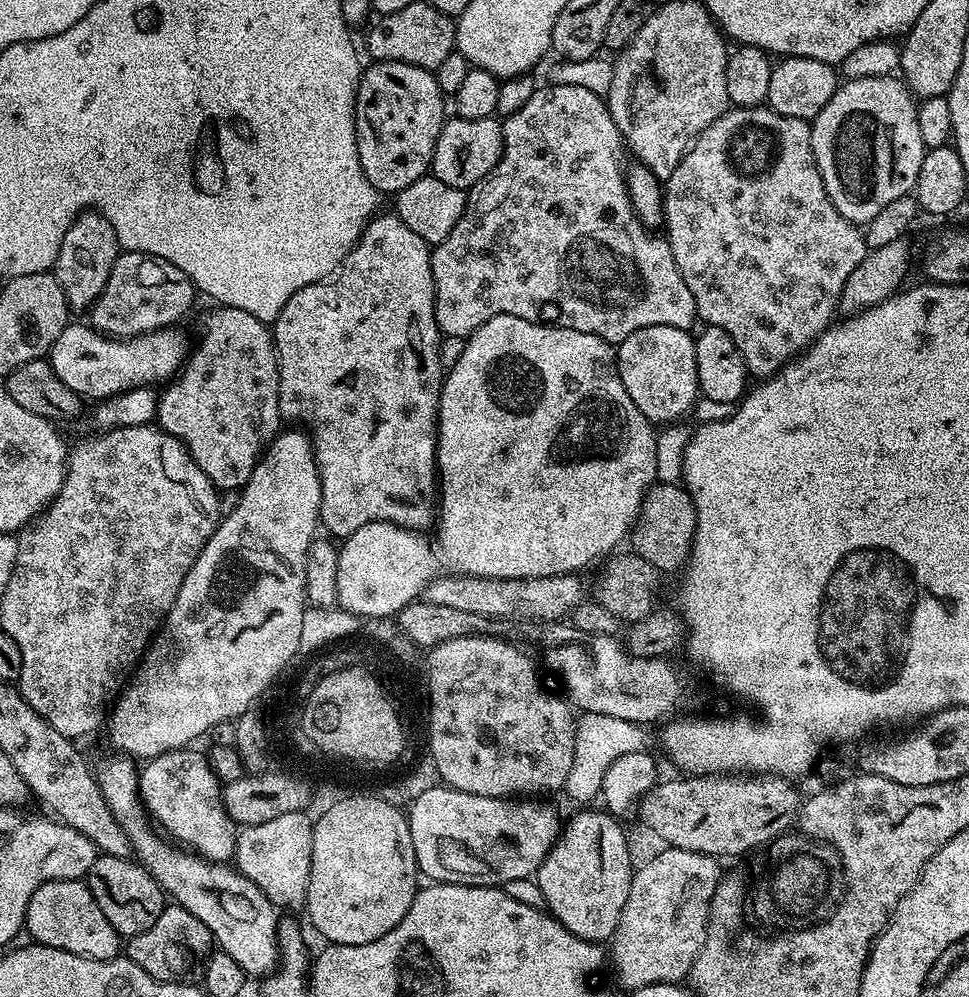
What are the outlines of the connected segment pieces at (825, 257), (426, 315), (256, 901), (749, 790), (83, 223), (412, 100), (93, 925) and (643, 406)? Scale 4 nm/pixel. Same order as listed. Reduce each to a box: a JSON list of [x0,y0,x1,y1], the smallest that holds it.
[[662,106,870,378],[274,214,442,538],[94,754,278,978],[638,774,800,858],[54,210,121,309],[356,60,446,194],[24,880,122,960],[616,326,698,426]]

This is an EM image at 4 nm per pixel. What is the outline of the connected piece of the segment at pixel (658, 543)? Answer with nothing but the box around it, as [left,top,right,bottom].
[630,482,696,573]

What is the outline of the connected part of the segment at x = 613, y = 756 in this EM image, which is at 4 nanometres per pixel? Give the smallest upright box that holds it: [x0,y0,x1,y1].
[564,712,649,800]

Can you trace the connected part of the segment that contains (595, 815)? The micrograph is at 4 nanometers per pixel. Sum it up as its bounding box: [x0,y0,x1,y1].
[534,810,634,942]

